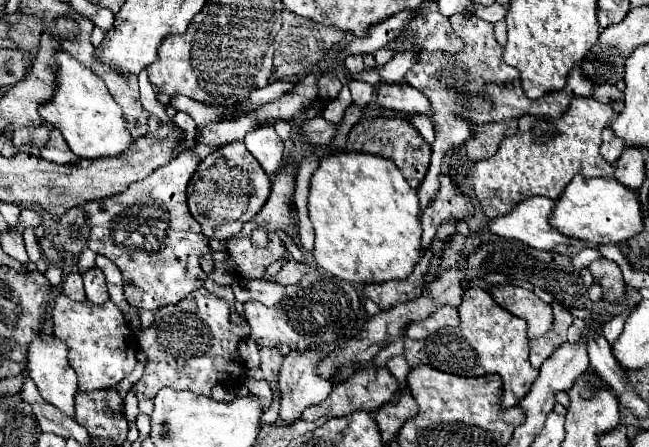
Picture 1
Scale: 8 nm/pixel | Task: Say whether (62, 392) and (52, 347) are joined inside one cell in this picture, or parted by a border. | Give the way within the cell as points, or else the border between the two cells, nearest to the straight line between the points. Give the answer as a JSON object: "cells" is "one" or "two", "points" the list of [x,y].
{"cells":"one","points":[[54,371]]}

